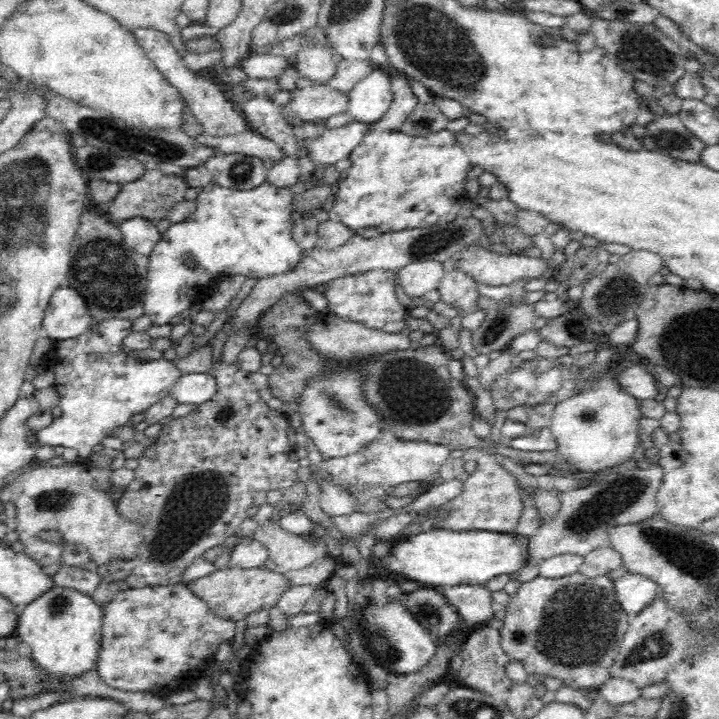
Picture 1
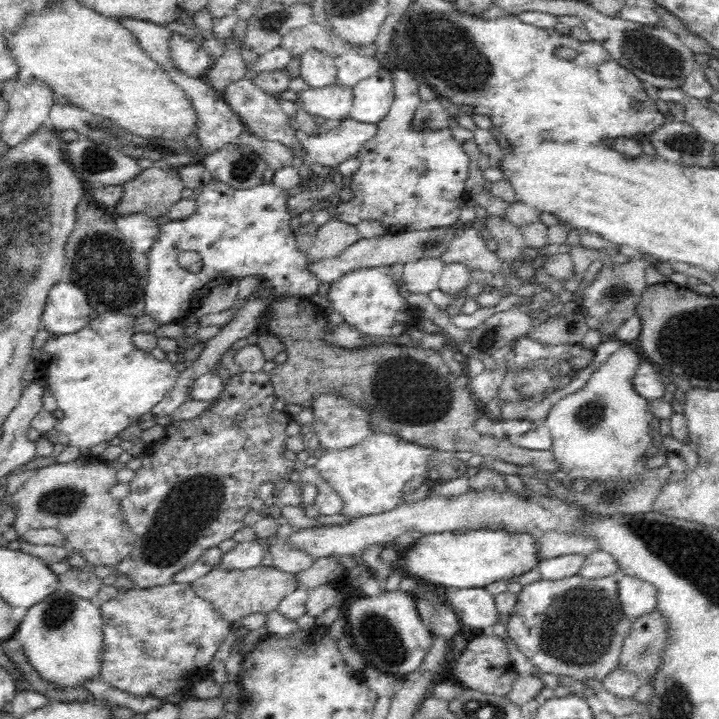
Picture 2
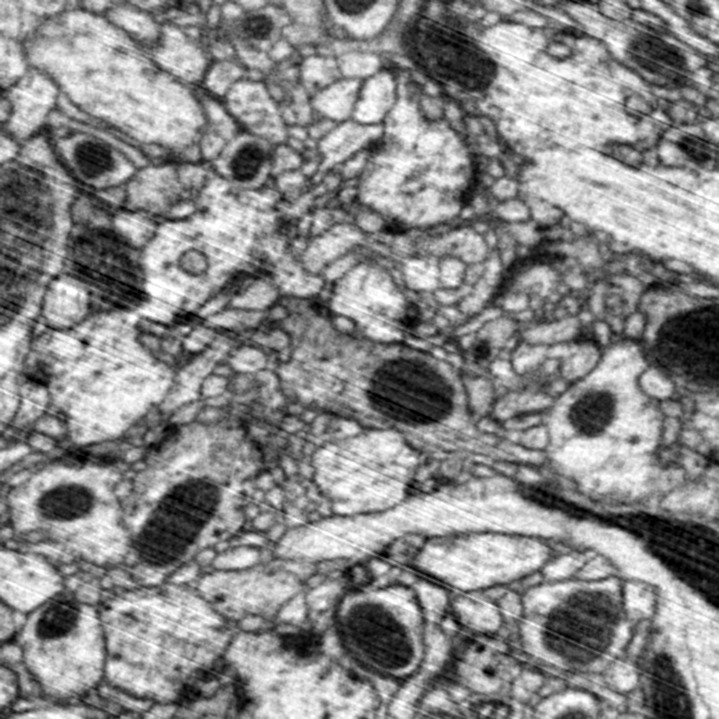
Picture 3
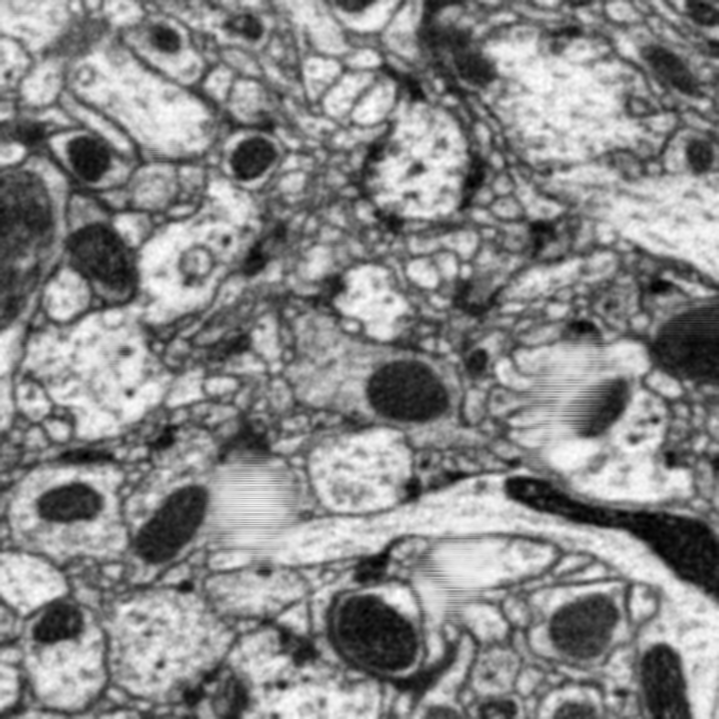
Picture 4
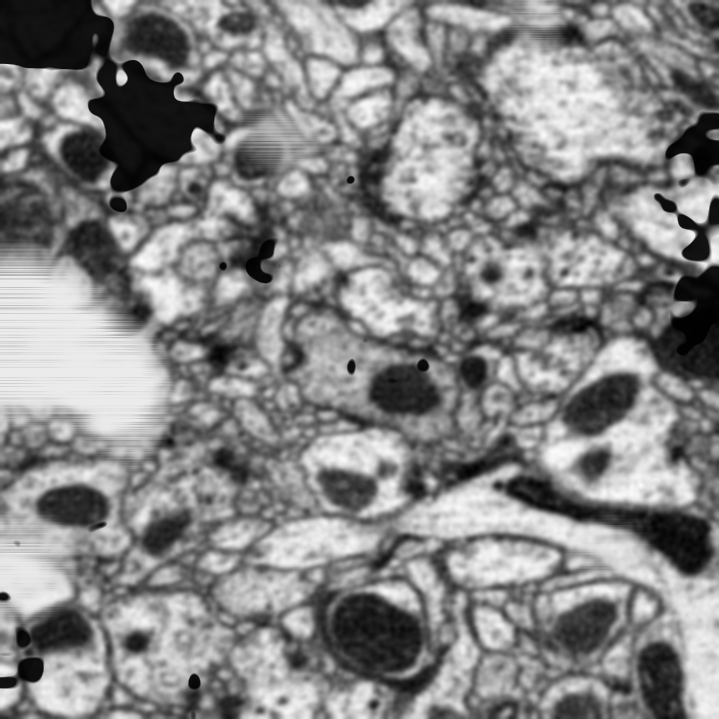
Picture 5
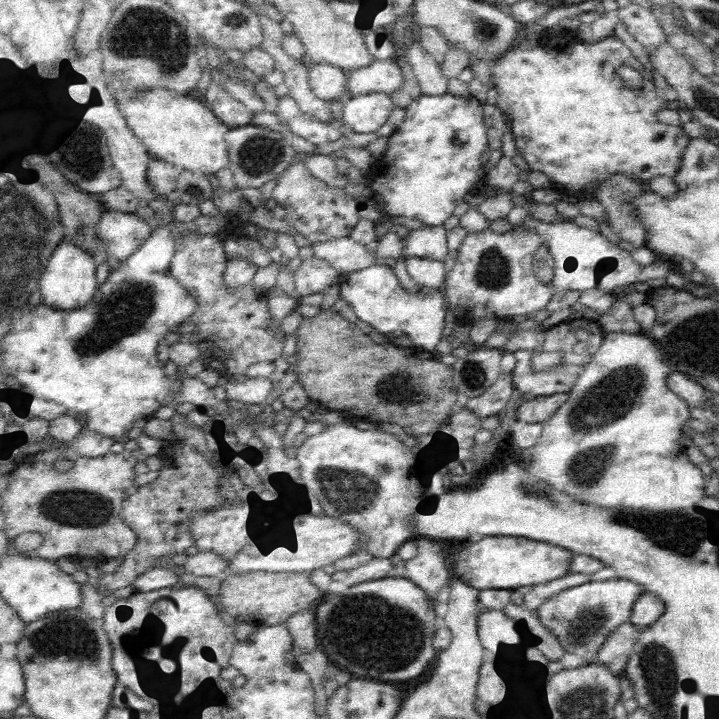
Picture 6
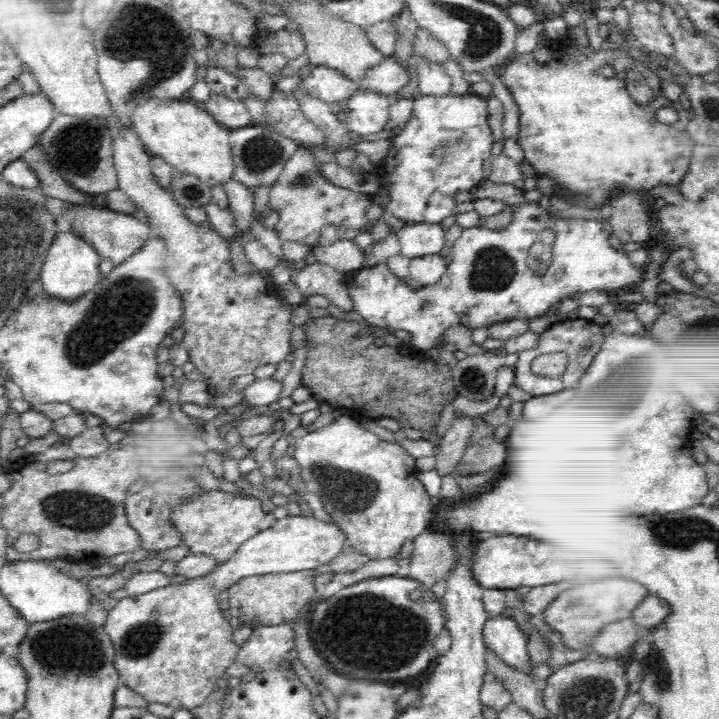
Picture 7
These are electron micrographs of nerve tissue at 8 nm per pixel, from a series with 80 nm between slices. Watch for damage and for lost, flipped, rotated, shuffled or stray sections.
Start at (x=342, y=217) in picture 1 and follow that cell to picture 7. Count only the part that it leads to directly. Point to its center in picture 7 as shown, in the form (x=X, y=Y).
(x=447, y=140)

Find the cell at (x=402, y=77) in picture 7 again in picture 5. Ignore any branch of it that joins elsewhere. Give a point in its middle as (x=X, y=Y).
(x=356, y=82)

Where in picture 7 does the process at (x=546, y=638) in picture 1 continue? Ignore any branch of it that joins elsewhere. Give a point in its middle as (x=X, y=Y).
(x=579, y=613)

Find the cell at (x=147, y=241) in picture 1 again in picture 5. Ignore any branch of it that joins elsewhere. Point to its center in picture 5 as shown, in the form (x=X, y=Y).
(x=128, y=232)

